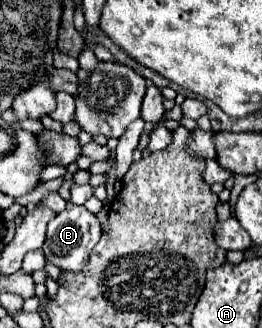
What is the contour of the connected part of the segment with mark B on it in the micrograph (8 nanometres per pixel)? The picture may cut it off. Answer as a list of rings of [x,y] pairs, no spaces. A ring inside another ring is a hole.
[[[68,204],[52,222],[48,222],[48,234],[42,250],[46,254],[46,260],[58,266],[60,270],[80,272],[86,266],[90,250],[99,242],[101,235],[101,224],[92,212],[88,212],[84,206]]]

